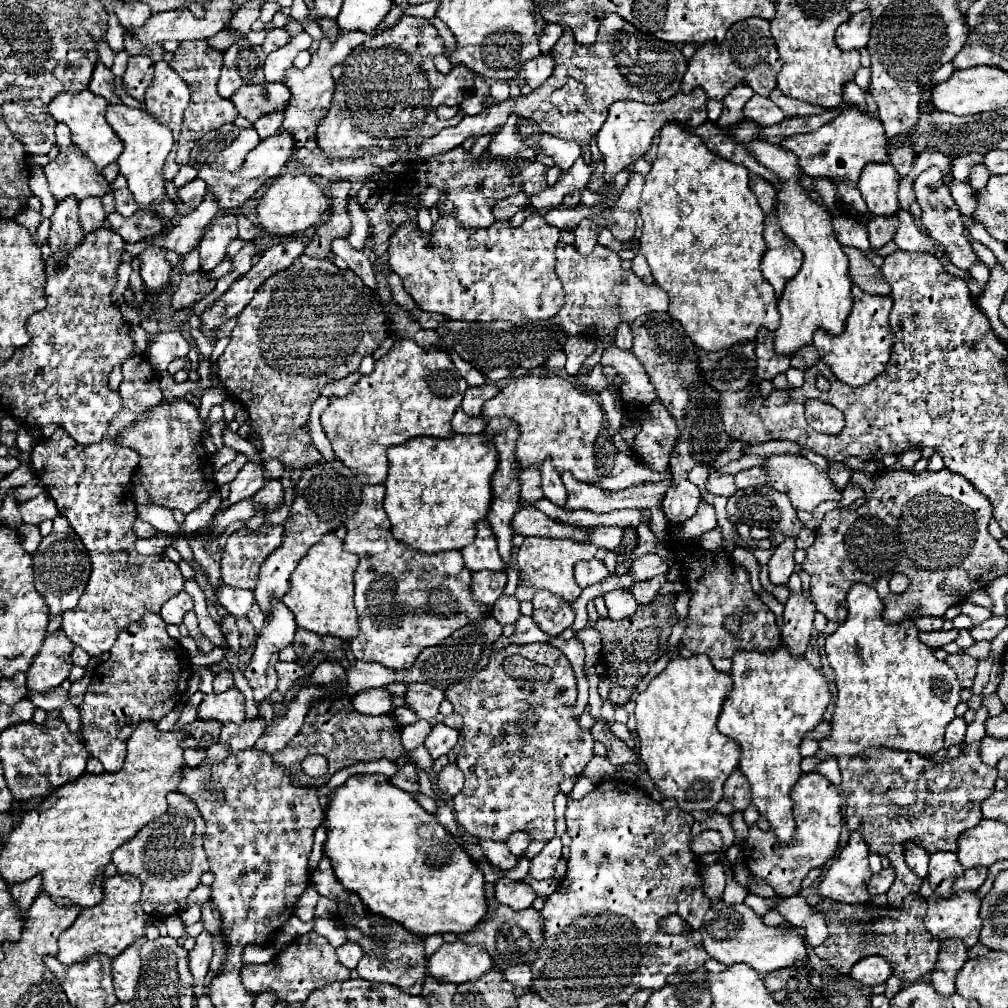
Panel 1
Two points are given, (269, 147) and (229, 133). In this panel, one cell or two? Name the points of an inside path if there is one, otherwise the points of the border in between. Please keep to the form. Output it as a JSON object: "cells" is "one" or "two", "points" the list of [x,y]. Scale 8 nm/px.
{"cells":"two","points":[[198,171],[205,167],[224,169],[228,172],[240,171],[244,167],[246,156],[254,148],[257,148],[261,139]]}

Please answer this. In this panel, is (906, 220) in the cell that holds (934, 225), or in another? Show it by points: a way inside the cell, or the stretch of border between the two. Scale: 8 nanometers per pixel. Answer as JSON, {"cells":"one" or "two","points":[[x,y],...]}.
{"cells":"two","points":[[918,221],[923,231],[926,231],[928,236],[931,236],[938,244],[941,244],[945,251],[948,251],[951,262]]}

